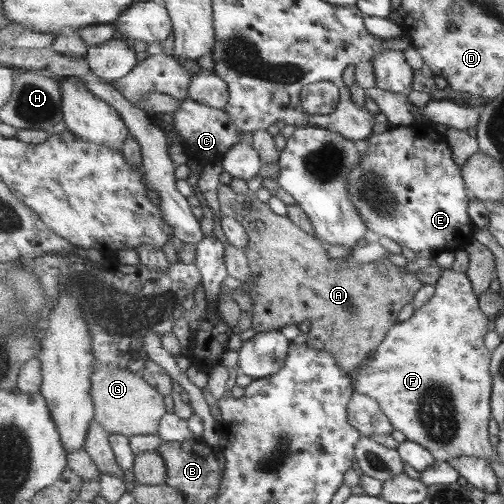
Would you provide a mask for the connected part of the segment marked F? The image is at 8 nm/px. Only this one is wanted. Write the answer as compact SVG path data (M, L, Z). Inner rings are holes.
M442 269L435 288L436 293L431 301L415 310L407 321L400 321L389 331L371 355L369 363L359 367L355 391L377 400L393 426L404 433L406 440L427 448L437 461L449 462L453 457L474 456L489 462L500 462L497 448L489 434L493 377L492 352L485 346L485 334L489 332L487 326L492 320L483 312L480 296L475 292L467 272Z

